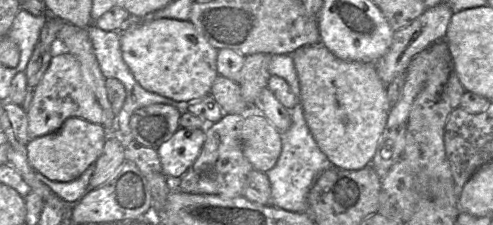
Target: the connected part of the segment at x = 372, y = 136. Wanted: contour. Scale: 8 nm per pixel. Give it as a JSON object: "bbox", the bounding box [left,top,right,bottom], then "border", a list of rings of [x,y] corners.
{"bbox":[292,43,392,170],"border":[[[321,43],[302,46],[292,57],[300,84],[304,118],[321,151],[333,166],[344,170],[359,170],[369,165],[392,108],[386,85],[379,78],[375,64],[341,60]]]}

